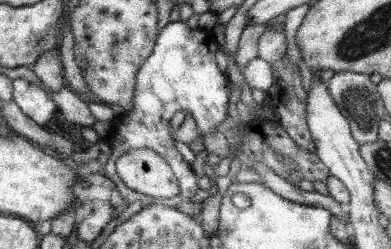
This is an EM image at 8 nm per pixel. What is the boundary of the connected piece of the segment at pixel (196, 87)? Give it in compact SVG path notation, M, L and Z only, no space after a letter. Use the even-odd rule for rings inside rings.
M174 21L160 29L156 41L155 52L144 61L136 75L134 101L130 111L119 113L115 118L118 130L112 131L104 140L110 146L110 153L104 167L104 177L110 179L116 191L122 196L126 204L141 201L141 207L152 203L160 203L166 207L178 207L180 203L190 203L192 196L198 191L196 173L192 172L192 165L184 160L184 153L176 149L180 141L172 137L171 118L178 112L189 113L196 124L198 132L203 137L209 133L216 133L215 129L226 117L226 95L230 95L230 85L226 77L218 71L214 53L210 53L210 43L214 43L212 33L202 29L189 29L184 22ZM148 148L158 153L166 160L173 174L177 177L180 191L170 199L153 199L128 189L116 175L115 161L129 149Z

